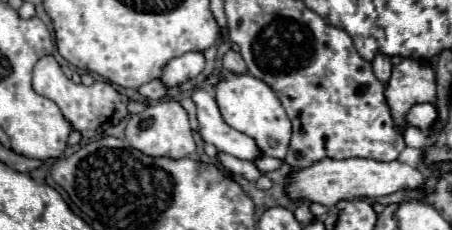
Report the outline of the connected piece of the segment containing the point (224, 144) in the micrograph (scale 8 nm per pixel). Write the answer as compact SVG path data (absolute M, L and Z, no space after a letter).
M199 89L193 93L191 97L197 105L197 121L199 121L199 135L203 137L205 143L215 145L221 153L229 153L237 159L245 159L245 161L255 161L261 157L261 149L257 147L257 143L229 127L217 107L217 101L213 99L213 93L207 89Z

